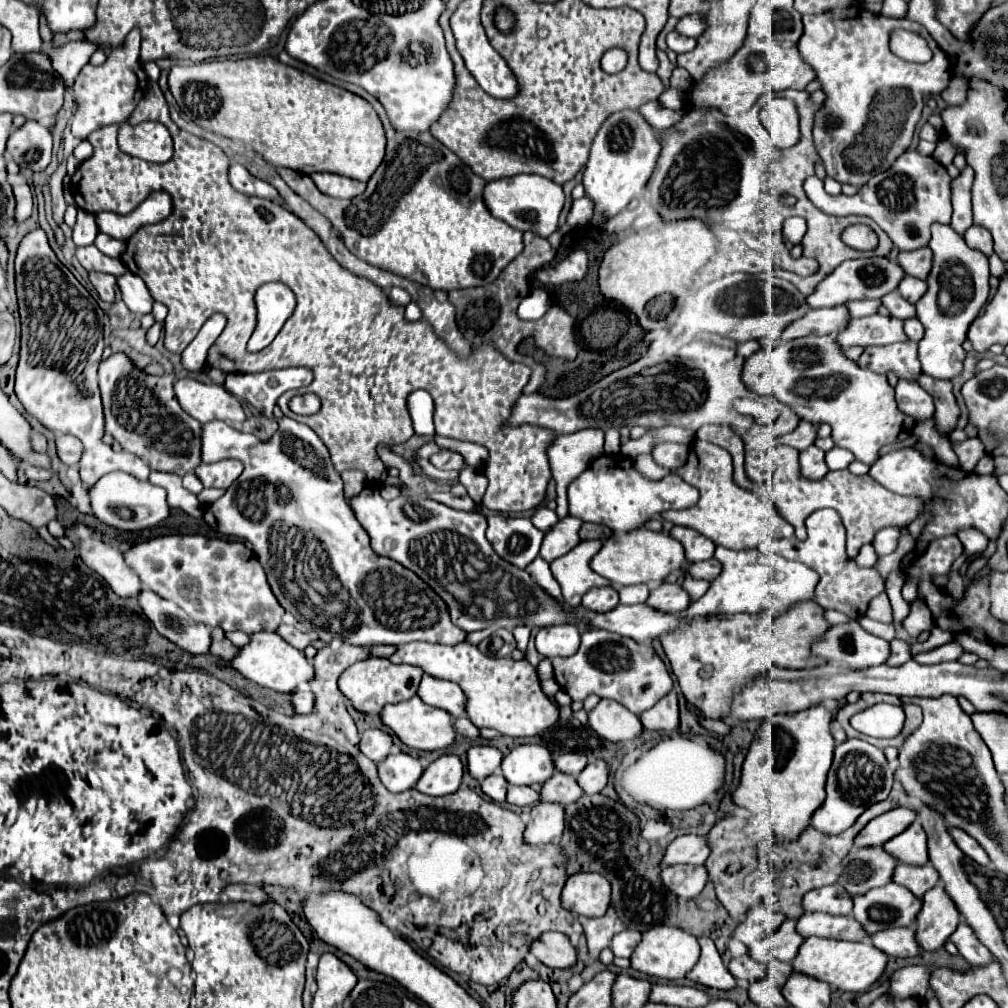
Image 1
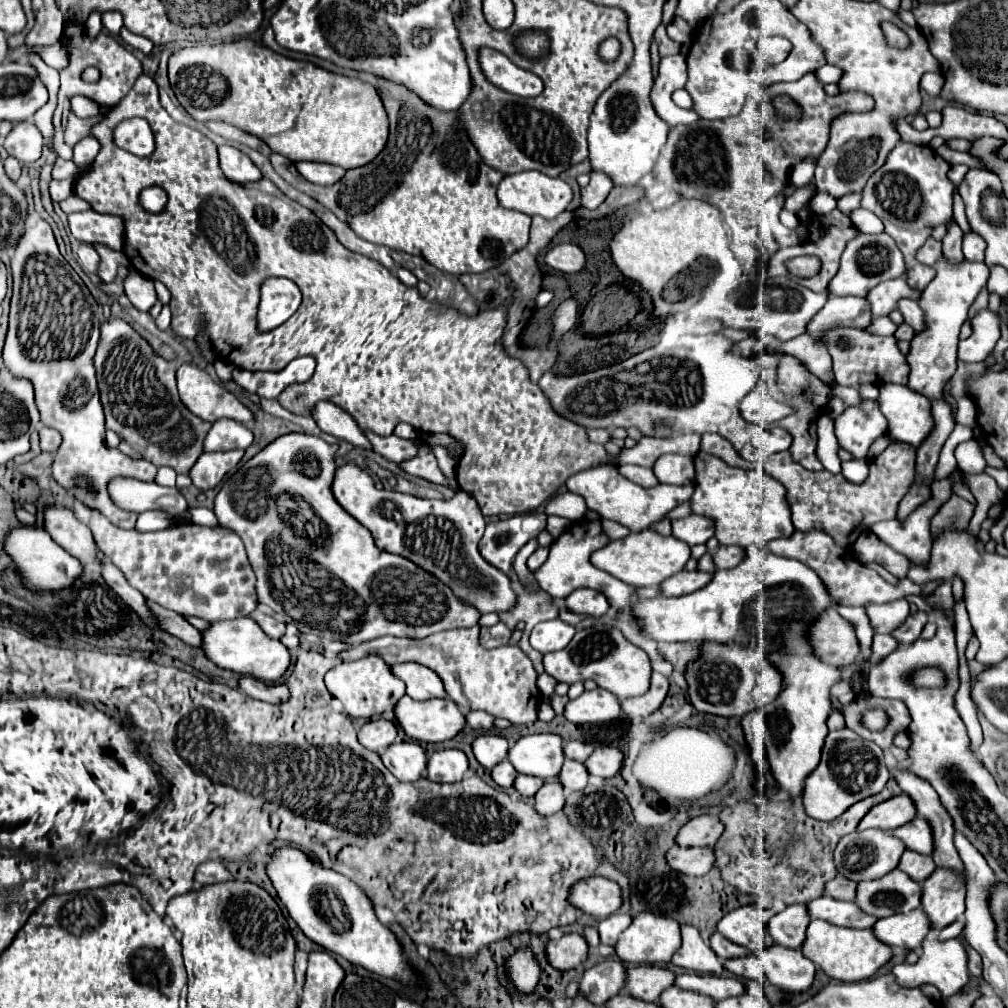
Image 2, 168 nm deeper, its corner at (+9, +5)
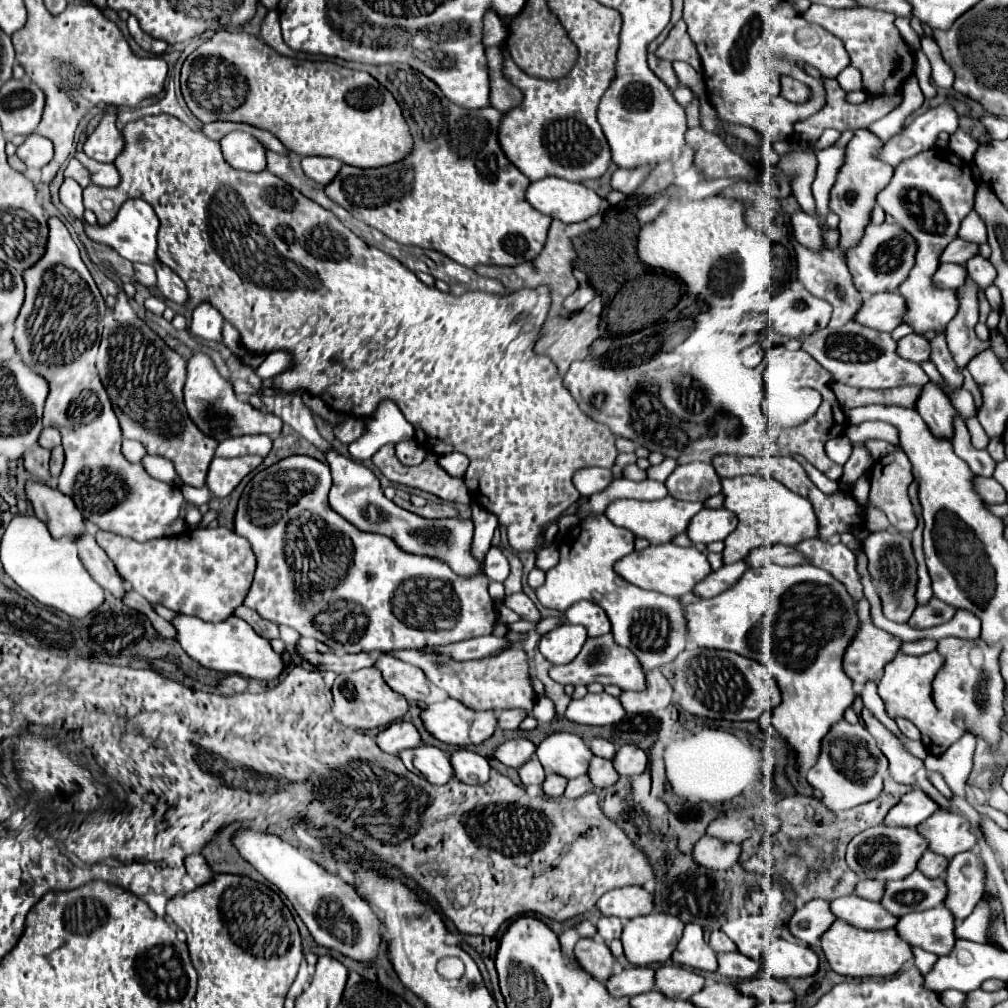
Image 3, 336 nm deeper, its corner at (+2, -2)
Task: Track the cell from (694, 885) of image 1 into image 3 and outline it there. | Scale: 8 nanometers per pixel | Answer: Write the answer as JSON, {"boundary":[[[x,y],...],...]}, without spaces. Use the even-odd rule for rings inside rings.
{"boundary":[[[701,837],[693,847],[693,861],[701,867],[723,871],[737,863],[739,845],[735,843],[721,843],[713,837]]]}

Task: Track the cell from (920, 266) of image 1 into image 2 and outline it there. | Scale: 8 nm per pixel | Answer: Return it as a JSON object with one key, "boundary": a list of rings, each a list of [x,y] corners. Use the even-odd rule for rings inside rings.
{"boundary":[[[930,238],[916,254],[916,260],[922,262],[922,264],[928,264],[928,266],[934,266],[936,260],[942,256],[942,244],[934,238]]]}

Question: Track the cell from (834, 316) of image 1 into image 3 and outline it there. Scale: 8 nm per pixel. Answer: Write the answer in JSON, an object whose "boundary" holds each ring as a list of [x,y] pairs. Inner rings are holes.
{"boundary":[[[877,293],[863,299],[859,311],[853,315],[853,321],[875,331],[891,333],[901,323],[903,313],[905,313],[905,303],[901,295]]]}

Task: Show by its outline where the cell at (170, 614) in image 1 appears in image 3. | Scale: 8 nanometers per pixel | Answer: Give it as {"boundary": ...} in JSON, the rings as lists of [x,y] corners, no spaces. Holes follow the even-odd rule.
{"boundary":[[[85,533],[85,537],[81,537],[81,541],[77,541],[77,549],[79,549],[79,557],[81,557],[85,569],[91,573],[91,577],[111,595],[115,595],[117,599],[123,599],[127,593],[123,579],[117,573],[113,561],[109,561],[107,553],[103,553],[101,547],[95,543],[95,537],[91,533]]]}

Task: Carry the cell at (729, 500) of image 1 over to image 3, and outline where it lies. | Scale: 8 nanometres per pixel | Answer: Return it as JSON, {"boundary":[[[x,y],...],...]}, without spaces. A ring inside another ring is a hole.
{"boundary":[[[743,475],[743,477],[721,477],[721,493],[725,495],[723,507],[733,511],[739,519],[737,529],[725,539],[723,563],[731,565],[747,557],[755,547],[767,547],[773,543],[795,545],[803,539],[817,537],[817,517],[807,499],[789,491],[783,483],[767,479],[763,475]],[[747,501],[759,501],[753,509],[747,509]]]}

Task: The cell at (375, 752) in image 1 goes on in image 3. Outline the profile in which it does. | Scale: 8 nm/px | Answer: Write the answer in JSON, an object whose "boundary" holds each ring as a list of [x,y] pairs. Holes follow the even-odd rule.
{"boundary":[[[395,721],[389,727],[385,727],[377,737],[375,737],[379,749],[383,749],[385,753],[397,755],[403,749],[411,749],[417,747],[421,743],[419,731],[415,729],[413,723],[407,721]]]}

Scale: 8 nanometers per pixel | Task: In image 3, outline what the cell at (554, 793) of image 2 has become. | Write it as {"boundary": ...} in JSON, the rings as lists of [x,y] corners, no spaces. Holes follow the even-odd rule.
{"boundary":[[[581,775],[581,777],[569,779],[569,783],[567,783],[567,787],[565,787],[565,793],[563,793],[563,797],[565,797],[565,799],[575,799],[575,797],[581,797],[581,795],[585,795],[589,789],[591,789],[591,785],[589,785],[589,779],[587,779],[585,775]]]}

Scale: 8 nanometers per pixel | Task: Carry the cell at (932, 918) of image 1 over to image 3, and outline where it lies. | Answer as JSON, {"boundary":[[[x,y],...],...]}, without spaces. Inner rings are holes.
{"boundary":[[[965,851],[955,855],[947,867],[947,897],[943,905],[953,913],[957,921],[971,915],[985,889],[985,869],[975,853]]]}

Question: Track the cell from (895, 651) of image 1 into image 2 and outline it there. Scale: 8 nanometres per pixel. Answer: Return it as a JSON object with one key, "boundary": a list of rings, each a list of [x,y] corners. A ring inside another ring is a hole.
{"boundary":[[[918,610],[918,612],[910,614],[910,616],[906,618],[906,622],[902,622],[902,626],[898,626],[898,628],[892,632],[892,636],[894,636],[900,644],[912,644],[914,640],[920,638],[920,632],[922,632],[922,628],[924,628],[926,622],[928,622],[928,614],[922,612],[922,610]]]}

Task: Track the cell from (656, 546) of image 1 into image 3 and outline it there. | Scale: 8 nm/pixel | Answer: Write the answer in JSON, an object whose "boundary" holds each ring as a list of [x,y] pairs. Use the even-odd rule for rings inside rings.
{"boundary":[[[663,543],[663,545],[649,545],[643,551],[633,551],[629,555],[625,555],[623,559],[619,559],[613,567],[617,571],[617,575],[621,575],[625,581],[641,587],[641,589],[649,589],[649,591],[657,591],[669,597],[681,597],[685,593],[689,593],[693,589],[693,585],[697,585],[697,581],[705,579],[711,573],[709,561],[707,557],[697,551],[695,547],[677,547],[673,543]]]}

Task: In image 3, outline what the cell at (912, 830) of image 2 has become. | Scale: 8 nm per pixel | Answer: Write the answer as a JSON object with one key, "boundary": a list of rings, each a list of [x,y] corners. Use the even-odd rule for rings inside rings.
{"boundary":[[[937,811],[933,817],[917,825],[917,833],[927,841],[929,851],[947,859],[971,851],[977,845],[977,837],[971,833],[969,823],[949,811]]]}

